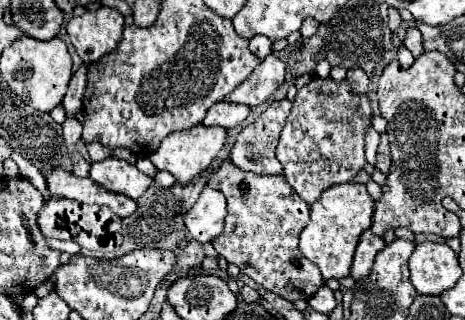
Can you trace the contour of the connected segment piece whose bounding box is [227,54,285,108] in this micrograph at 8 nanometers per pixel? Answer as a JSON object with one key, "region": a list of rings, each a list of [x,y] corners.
{"region":[[[271,54],[255,68],[255,72],[251,72],[251,76],[243,84],[239,84],[239,88],[235,88],[235,92],[227,96],[227,100],[241,102],[251,108],[259,106],[283,84],[283,76],[285,62]]]}

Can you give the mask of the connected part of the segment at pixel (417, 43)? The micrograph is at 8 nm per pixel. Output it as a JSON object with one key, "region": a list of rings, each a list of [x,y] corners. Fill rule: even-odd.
{"region":[[[413,26],[413,28],[407,28],[405,32],[405,38],[403,38],[403,44],[411,50],[411,54],[417,58],[419,54],[423,54],[423,46],[421,46],[421,32]]]}

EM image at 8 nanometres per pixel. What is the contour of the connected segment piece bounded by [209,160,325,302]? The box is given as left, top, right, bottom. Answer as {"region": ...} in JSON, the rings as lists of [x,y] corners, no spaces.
{"region":[[[223,160],[223,164],[211,174],[209,186],[223,192],[227,198],[223,234],[211,240],[219,256],[235,264],[259,286],[283,296],[289,302],[309,300],[325,284],[317,266],[309,262],[297,248],[299,232],[309,220],[309,206],[303,198],[299,198],[299,194],[293,192],[287,180],[283,180],[283,174],[251,174],[235,168],[231,160]]]}

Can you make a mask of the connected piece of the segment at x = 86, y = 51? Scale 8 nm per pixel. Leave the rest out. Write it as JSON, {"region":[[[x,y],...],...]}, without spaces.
{"region":[[[101,6],[99,10],[85,10],[67,24],[71,44],[83,62],[97,62],[103,54],[111,52],[123,32],[123,16],[115,8]]]}

